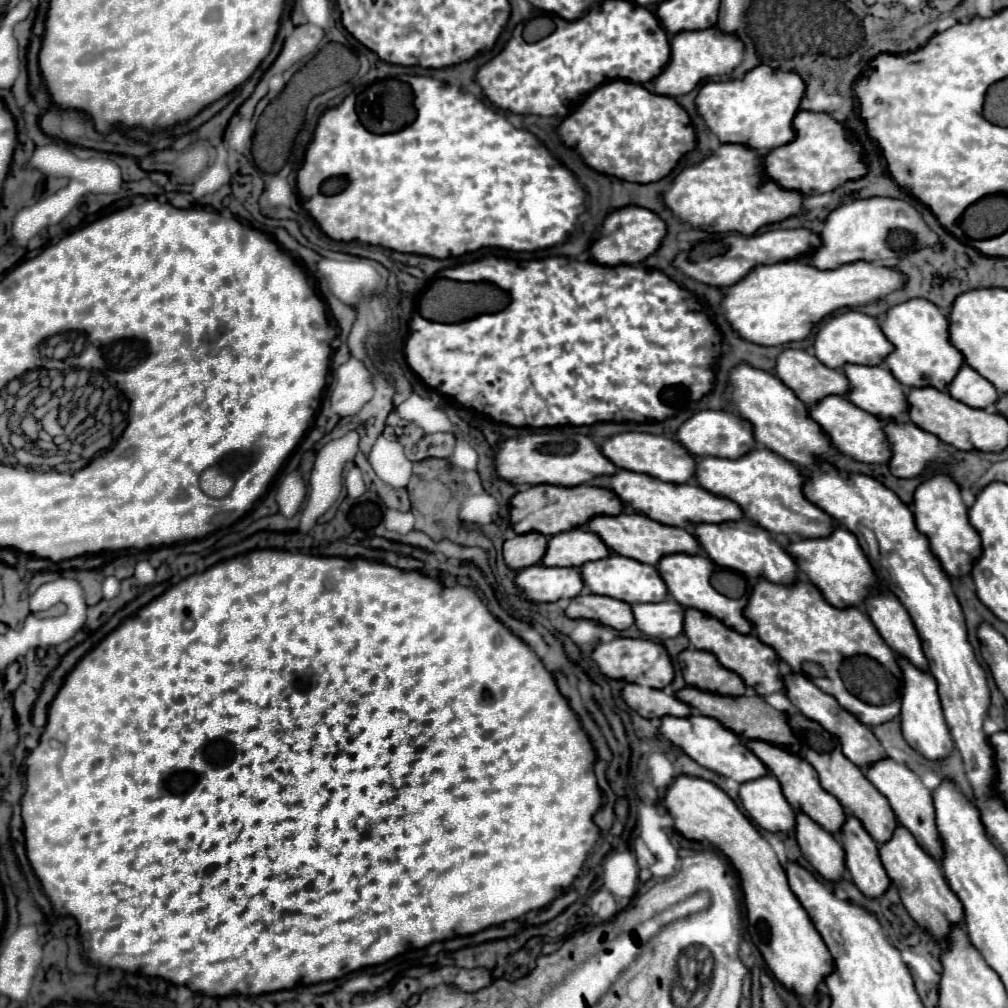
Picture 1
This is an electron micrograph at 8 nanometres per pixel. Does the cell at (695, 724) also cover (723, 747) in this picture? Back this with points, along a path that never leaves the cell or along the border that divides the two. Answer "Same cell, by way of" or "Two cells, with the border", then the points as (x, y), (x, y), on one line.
Same cell, by way of (708, 740)

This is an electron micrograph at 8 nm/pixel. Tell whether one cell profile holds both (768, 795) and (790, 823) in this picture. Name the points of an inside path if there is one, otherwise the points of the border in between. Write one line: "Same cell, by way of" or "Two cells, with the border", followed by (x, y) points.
Same cell, by way of (789, 816)

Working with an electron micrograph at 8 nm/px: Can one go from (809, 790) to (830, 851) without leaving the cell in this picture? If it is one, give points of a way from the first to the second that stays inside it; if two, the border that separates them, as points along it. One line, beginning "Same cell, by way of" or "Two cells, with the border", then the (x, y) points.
Two cells, with the border (797, 812), (806, 813), (822, 829), (838, 837)

